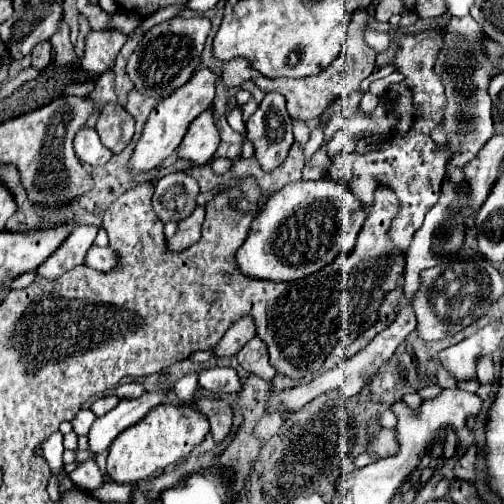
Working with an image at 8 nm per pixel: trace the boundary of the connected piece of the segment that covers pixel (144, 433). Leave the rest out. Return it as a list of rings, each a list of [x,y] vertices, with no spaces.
[[[158,404],[136,426],[130,426],[120,436],[116,436],[116,440],[110,446],[106,472],[114,482],[120,484],[136,484],[138,480],[146,480],[188,456],[194,450],[194,446],[198,446],[204,440],[208,430],[208,418],[196,408]]]

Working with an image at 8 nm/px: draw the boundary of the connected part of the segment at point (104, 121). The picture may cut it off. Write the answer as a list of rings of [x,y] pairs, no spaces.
[[[108,104],[96,122],[96,132],[102,144],[110,152],[118,154],[128,146],[134,136],[134,118],[122,106]]]

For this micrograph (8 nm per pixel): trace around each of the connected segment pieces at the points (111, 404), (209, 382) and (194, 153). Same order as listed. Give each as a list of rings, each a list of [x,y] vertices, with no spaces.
[[[104,396],[104,398],[94,400],[94,404],[90,406],[90,410],[92,410],[96,416],[104,416],[104,414],[110,412],[112,408],[116,408],[118,402],[120,402],[118,396]]]
[[[206,368],[200,372],[200,386],[216,394],[234,394],[240,390],[240,380],[232,368]]]
[[[206,110],[188,126],[188,132],[176,152],[180,158],[192,160],[196,166],[204,166],[212,160],[218,144],[220,132],[216,128],[212,110]]]

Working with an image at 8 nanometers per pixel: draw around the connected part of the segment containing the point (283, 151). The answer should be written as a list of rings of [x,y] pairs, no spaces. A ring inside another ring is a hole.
[[[268,92],[258,110],[246,122],[246,138],[256,148],[262,170],[280,166],[294,142],[292,118],[286,112],[286,100],[278,92]]]

